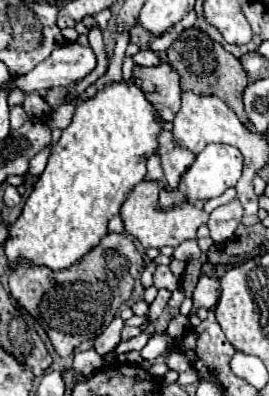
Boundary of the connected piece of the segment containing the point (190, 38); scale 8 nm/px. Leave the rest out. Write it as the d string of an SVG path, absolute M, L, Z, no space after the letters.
M197 28L185 30L181 34L179 42L175 42L171 46L171 50L173 50L173 62L169 62L169 64L179 74L181 90L183 92L191 90L199 96L219 96L237 114L237 118L245 124L245 128L251 130L249 116L245 114L245 108L243 108L243 90L247 88L247 74L245 74L241 62L235 56L231 56L229 52L225 52L221 44L213 42L209 36L205 36Z

